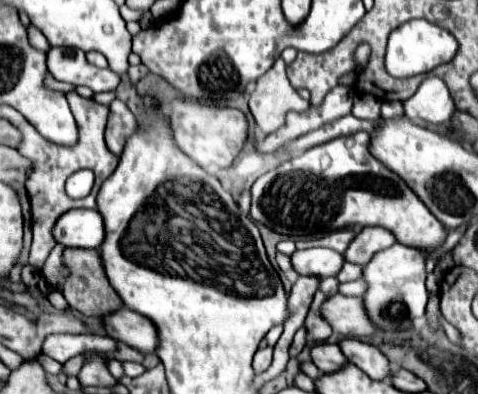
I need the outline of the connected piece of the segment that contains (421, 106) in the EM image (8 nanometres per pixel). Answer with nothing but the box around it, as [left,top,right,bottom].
[403,78,455,124]

